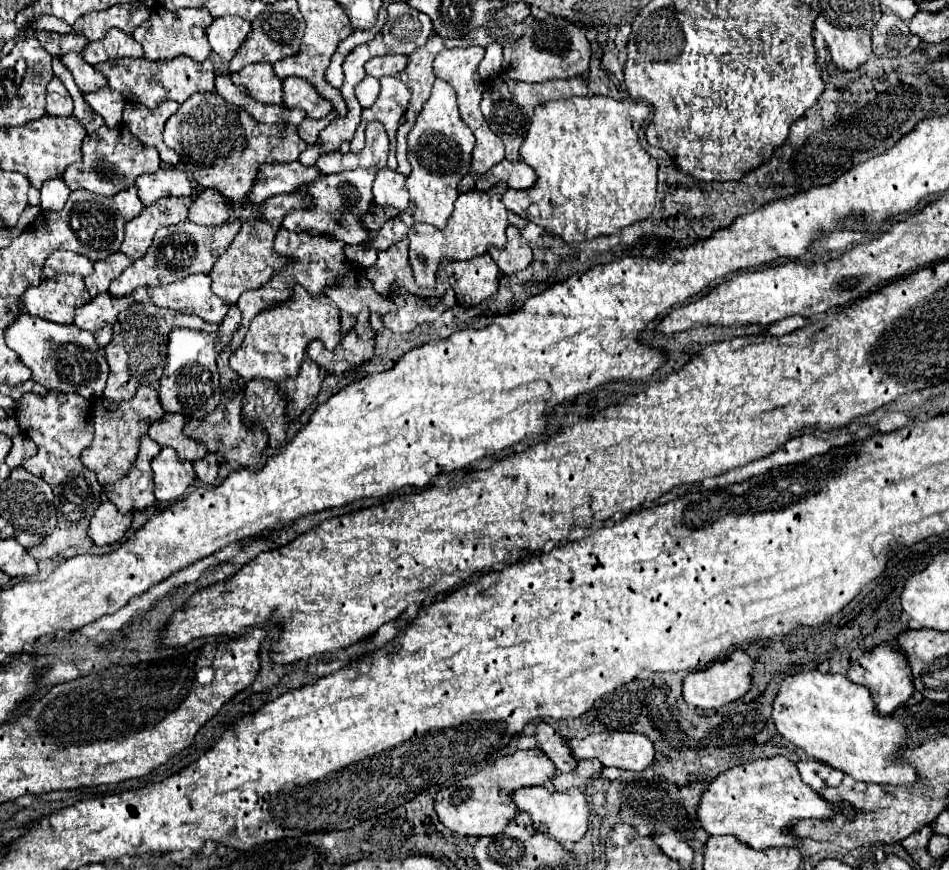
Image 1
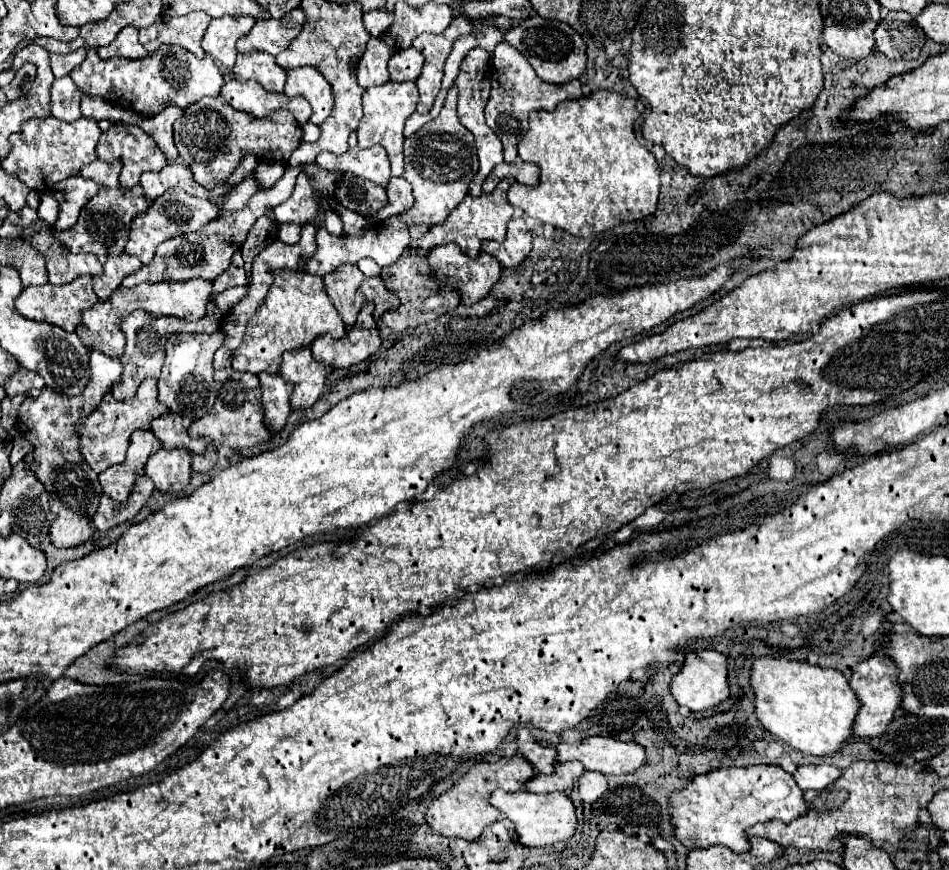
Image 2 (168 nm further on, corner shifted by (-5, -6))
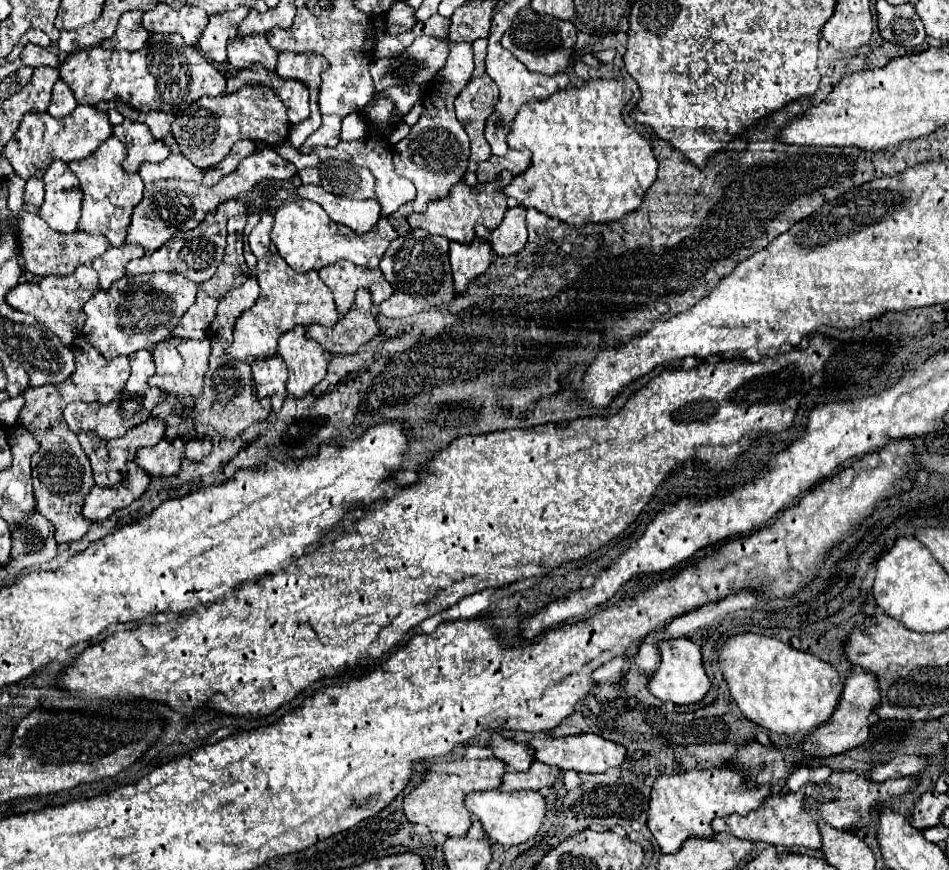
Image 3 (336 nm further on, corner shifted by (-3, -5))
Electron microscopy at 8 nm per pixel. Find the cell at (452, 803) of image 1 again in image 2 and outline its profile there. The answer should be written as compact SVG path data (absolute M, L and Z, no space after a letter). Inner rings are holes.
M515 755L515 757L503 757L497 759L493 763L477 763L469 769L467 775L463 775L449 791L445 791L443 795L435 797L425 813L425 819L429 823L429 827L437 833L441 833L443 837L449 839L479 839L481 831L485 829L485 825L495 823L501 813L489 803L489 795L495 789L503 789L503 791L521 791L525 789L525 783L529 779L533 779L535 771L533 767L529 767L529 761L523 755Z

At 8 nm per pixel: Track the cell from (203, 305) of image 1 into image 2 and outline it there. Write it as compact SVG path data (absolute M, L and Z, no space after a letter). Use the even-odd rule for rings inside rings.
M189 279L183 283L143 283L135 289L117 289L107 301L97 301L91 309L83 311L83 323L77 327L77 335L85 343L87 349L101 351L109 357L121 357L125 351L125 337L121 333L121 321L135 309L145 309L155 315L175 315L187 321L199 321L207 313L209 297L211 297L213 283L205 279Z

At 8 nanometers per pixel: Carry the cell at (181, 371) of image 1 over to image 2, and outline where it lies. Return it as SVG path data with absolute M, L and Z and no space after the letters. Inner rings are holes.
M219 329L211 335L207 333L177 333L171 335L167 341L167 357L157 381L159 387L159 401L169 407L169 411L177 415L185 415L201 419L217 399L217 385L213 379L213 355L223 345L225 333Z

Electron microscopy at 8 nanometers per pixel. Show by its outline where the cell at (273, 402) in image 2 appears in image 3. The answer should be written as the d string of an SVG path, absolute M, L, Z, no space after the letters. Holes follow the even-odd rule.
M277 354L259 362L251 364L253 370L253 380L255 380L255 388L257 388L257 396L271 398L271 406L273 410L279 410L287 398L287 390L285 390L285 382L287 382L287 366L283 362L283 358L279 358Z

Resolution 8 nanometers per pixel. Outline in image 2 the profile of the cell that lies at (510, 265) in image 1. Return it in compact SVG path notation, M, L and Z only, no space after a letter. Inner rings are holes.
M511 219L507 223L507 237L503 243L495 243L495 241L487 241L483 243L483 251L493 255L505 269L513 269L519 263L523 263L523 259L529 255L531 251L531 231L527 229L523 219Z

